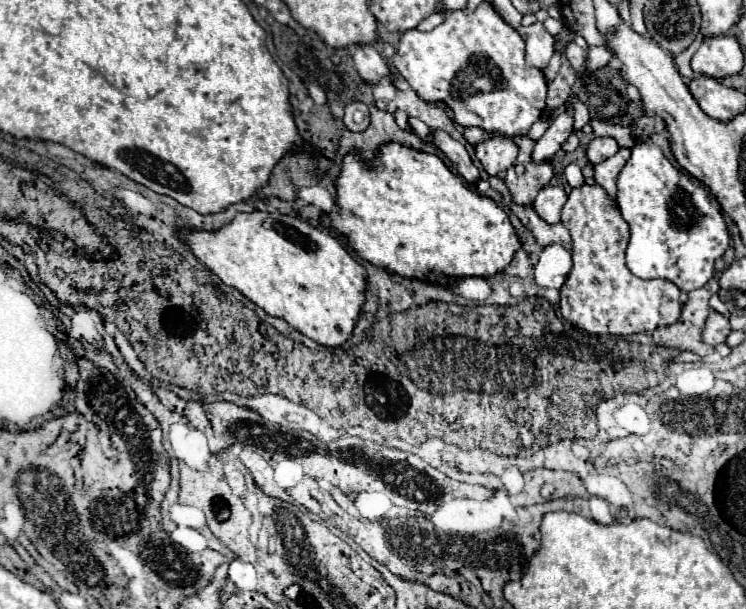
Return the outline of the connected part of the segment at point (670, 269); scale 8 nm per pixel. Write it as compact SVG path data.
M638 140L618 176L618 208L630 226L626 266L638 278L666 278L680 290L702 288L714 276L714 262L726 252L730 234L706 188L676 170L650 140Z

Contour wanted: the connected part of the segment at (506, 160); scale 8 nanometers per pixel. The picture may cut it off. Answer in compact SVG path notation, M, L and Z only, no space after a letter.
M494 132L492 138L476 144L476 158L482 162L484 170L490 176L504 172L510 164L514 164L518 154L518 146L510 136Z

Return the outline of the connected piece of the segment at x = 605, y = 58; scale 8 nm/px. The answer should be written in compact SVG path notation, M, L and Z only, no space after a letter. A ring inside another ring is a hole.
M608 46L590 48L590 54L588 54L588 70L602 68L602 66L606 66L612 58L614 58L614 52L612 52Z

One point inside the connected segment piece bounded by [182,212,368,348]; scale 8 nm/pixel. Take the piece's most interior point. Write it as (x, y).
(294, 271)

